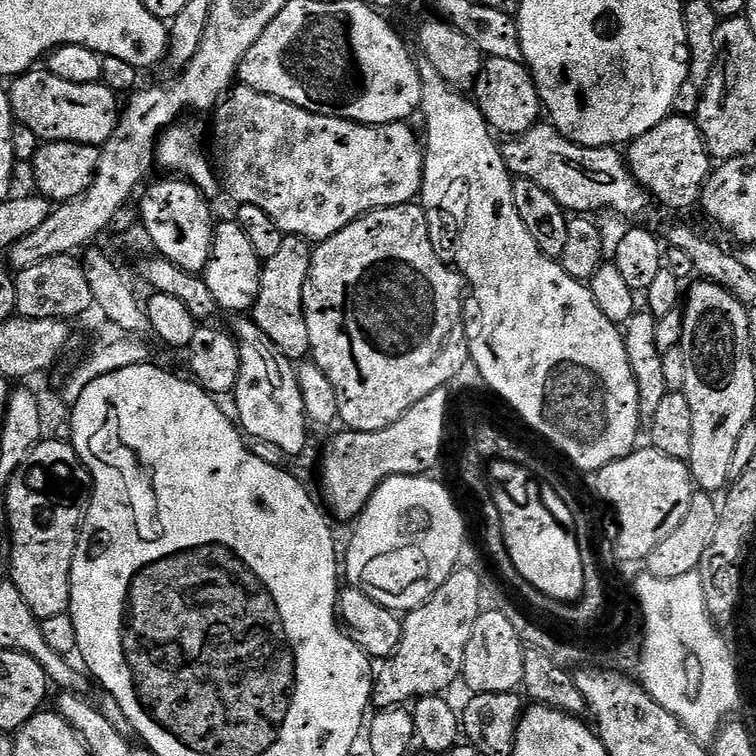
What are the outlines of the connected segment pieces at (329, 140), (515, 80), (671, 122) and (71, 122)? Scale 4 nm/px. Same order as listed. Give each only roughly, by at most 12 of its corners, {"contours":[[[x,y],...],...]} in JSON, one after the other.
{"contours":[[[236,86],[222,188],[319,242],[413,203],[424,144]],[[510,58],[480,65],[476,105],[493,133],[541,123],[531,72]],[[675,114],[627,145],[655,203],[699,205],[714,161],[695,119]],[[29,70],[7,89],[41,142],[102,146],[122,108],[103,82]]]}

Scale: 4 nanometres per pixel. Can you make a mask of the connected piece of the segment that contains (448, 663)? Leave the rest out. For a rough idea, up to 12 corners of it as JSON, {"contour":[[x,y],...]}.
{"contour":[[457,568],[403,617],[372,682],[377,709],[447,693],[482,611]]}

